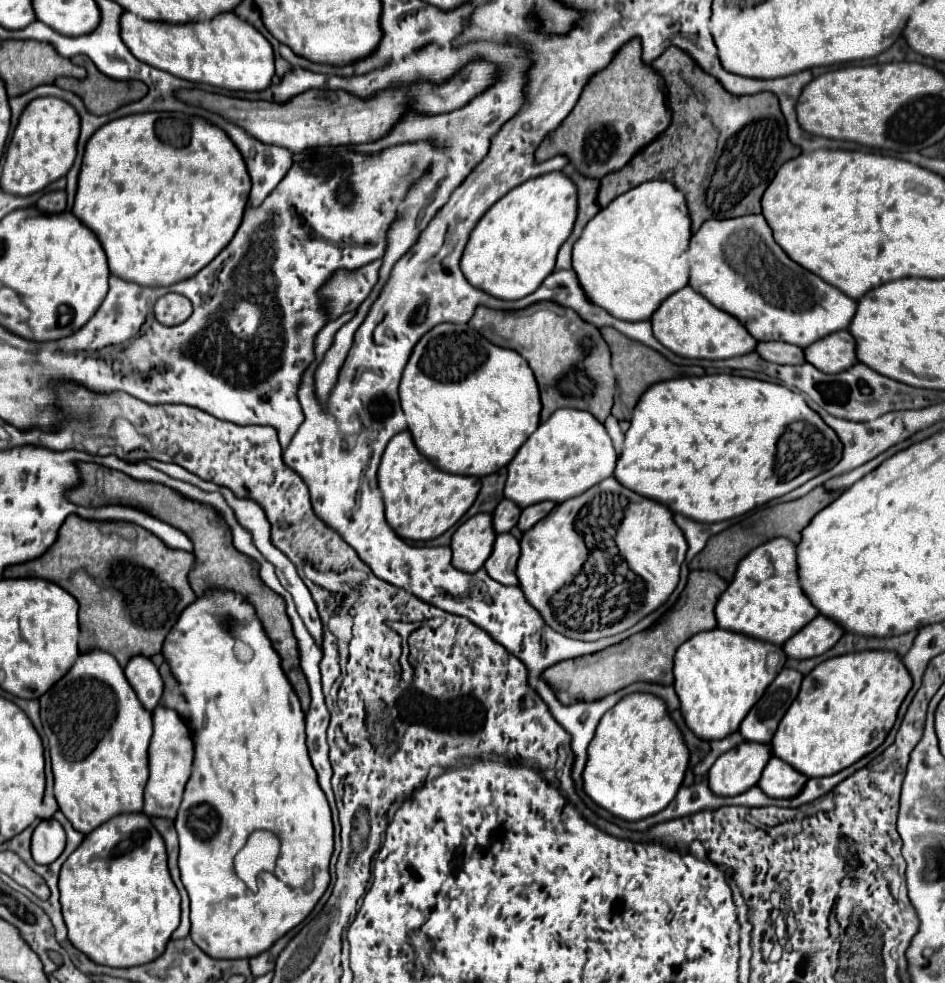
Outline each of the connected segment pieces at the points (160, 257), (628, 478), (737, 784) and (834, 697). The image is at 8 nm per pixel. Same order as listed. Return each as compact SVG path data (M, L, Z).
M153 111L153 113L137 113L137 115L113 119L113 121L105 123L105 127L101 127L101 131L97 131L97 135L93 135L93 139L89 139L89 143L85 147L85 157L83 157L83 167L81 167L81 175L79 175L79 187L77 187L77 195L75 195L73 213L101 241L101 245L107 253L107 259L109 259L109 271L113 275L117 275L121 279L129 279L133 283L141 283L141 285L165 287L165 285L173 285L173 283L193 277L197 271L201 271L207 263L211 263L223 251L223 247L233 239L237 227L241 225L241 217L247 207L249 191L251 191L251 177L247 173L243 155L239 153L235 143L227 137L227 133L221 127L217 127L211 121L197 117L197 115Z
M703 375L703 377L681 377L681 379L661 381L657 385L651 385L643 393L643 397L639 399L639 403L633 411L631 427L625 433L623 453L617 461L613 475L623 487L669 507L673 513L681 513L683 517L689 517L699 523L717 523L717 521L739 517L755 507L765 505L767 501L771 501L775 497L781 497L781 495L793 491L795 487L803 485L817 473L831 469L837 463L837 459L841 459L841 441L837 439L835 431L829 425L825 425L825 421L805 403L805 399L797 391L791 391L785 385L767 383L767 381L759 381L759 379L747 379L747 377L735 377L735 375Z
M743 741L731 751L723 753L709 771L709 787L715 795L733 797L757 785L767 761L771 759L771 745Z
M861 651L861 653L847 653L833 659L819 663L801 685L797 699L789 705L789 711L779 723L779 729L771 741L773 755L789 763L793 769L801 771L807 777L827 777L833 775L873 749L877 749L885 737L889 735L891 727L895 725L897 711L907 697L913 685L911 673L903 665L899 653L895 651Z

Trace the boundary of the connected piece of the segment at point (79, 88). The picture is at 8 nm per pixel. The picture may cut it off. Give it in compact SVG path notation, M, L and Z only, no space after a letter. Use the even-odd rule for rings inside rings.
M87 55L73 57L73 63L83 65L87 69L87 77L81 81L73 77L61 77L55 83L81 95L93 115L105 115L115 111L115 79L103 75Z

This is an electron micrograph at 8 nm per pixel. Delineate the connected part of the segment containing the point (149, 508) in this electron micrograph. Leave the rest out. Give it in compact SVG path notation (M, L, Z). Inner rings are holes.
M79 463L79 471L83 475L83 483L79 487L75 487L73 491L67 493L69 501L75 505L83 505L83 507L103 507L103 505L127 505L127 507L135 507L141 509L149 515L153 515L155 519L169 523L171 527L183 531L191 543L195 545L193 555L197 559L193 571L189 573L189 583L195 591L197 597L203 597L205 591L209 589L225 589L225 591L235 591L241 593L243 599L247 603L251 603L257 611L257 617L267 633L267 637L271 639L273 649L277 651L279 659L281 659L281 667L289 679L289 683L293 685L303 711L307 713L309 709L309 685L307 679L301 671L299 665L299 649L297 649L297 639L293 635L293 627L291 621L285 613L285 601L281 597L275 595L275 591L271 591L269 587L265 587L265 583L261 583L259 579L259 567L253 559L241 555L233 543L231 543L231 531L229 527L219 519L219 515L201 503L193 503L181 495L177 495L173 489L159 485L159 483L141 483L131 479L129 475L123 475L119 471L95 465L95 463Z

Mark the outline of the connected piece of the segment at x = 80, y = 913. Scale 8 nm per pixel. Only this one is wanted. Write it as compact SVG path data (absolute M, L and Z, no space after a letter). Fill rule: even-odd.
M143 813L117 815L89 833L81 847L63 863L59 891L71 945L97 965L137 967L151 963L163 955L167 941L179 927L181 897L167 869L165 843L161 843L161 835L157 835L157 829Z

